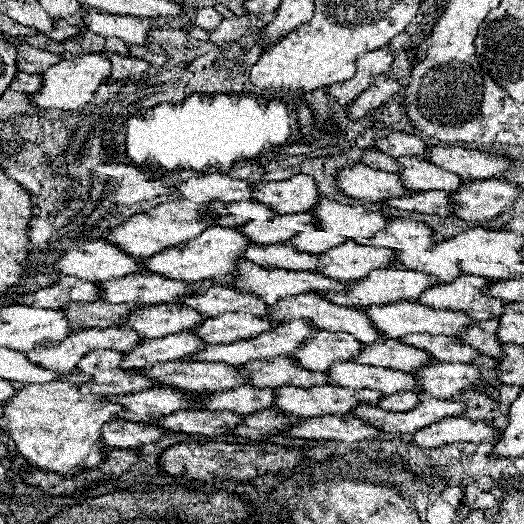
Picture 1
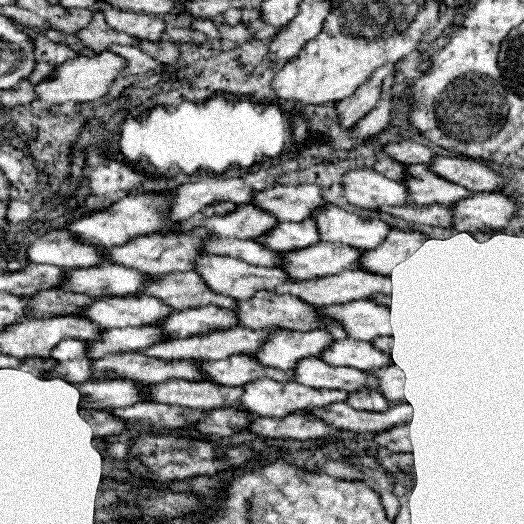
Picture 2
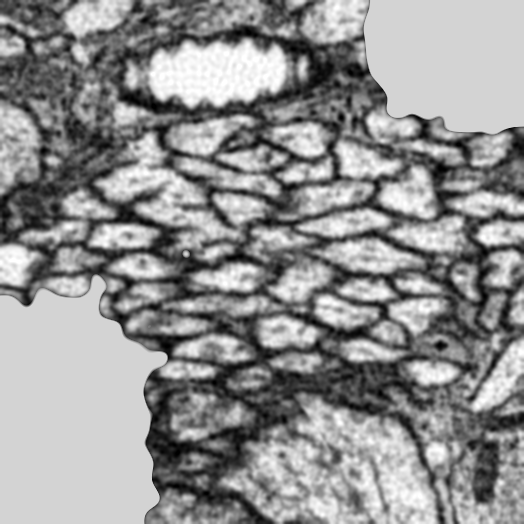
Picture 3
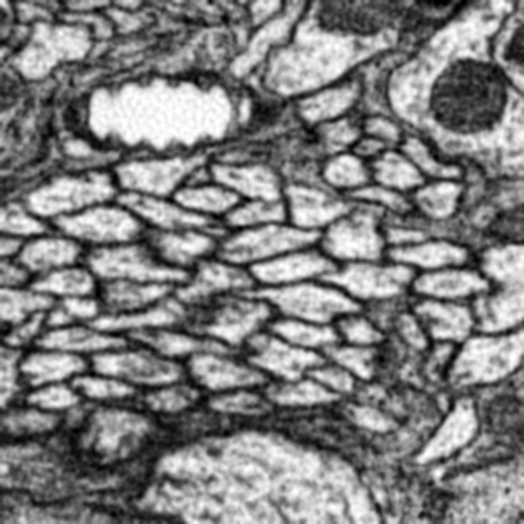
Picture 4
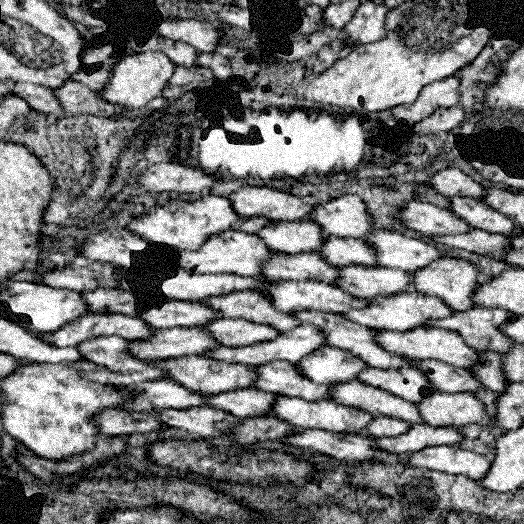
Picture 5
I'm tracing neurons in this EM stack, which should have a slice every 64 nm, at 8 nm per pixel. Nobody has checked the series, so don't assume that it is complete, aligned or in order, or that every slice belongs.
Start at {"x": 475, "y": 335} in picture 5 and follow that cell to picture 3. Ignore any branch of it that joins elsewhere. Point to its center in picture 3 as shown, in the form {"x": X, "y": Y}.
{"x": 449, "y": 234}

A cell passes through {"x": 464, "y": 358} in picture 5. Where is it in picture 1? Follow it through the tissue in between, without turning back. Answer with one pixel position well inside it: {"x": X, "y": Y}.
{"x": 393, "y": 320}

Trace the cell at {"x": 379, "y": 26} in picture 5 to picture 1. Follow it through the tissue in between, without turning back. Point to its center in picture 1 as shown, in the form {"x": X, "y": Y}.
{"x": 297, "y": 7}

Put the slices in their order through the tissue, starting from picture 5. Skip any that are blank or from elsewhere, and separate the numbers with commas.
5, 1, 2, 3, 4

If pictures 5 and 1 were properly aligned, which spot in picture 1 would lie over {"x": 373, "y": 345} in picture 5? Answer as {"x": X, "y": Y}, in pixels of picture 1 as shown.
{"x": 381, "y": 325}

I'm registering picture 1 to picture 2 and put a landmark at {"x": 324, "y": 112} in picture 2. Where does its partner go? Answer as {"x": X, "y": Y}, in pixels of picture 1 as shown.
{"x": 302, "y": 106}

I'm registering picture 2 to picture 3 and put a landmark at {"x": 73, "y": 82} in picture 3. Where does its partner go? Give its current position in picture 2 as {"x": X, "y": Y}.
{"x": 28, "y": 128}

